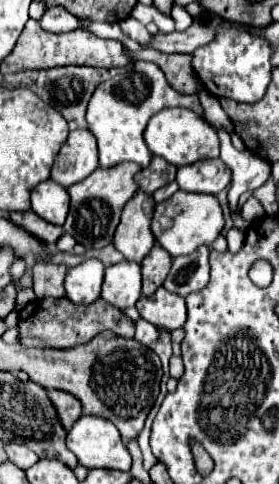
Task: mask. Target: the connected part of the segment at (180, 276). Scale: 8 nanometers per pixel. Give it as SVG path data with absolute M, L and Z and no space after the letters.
M200 246L192 254L174 258L170 274L164 280L166 290L184 298L192 292L202 290L206 284L208 284L208 248L206 246Z

